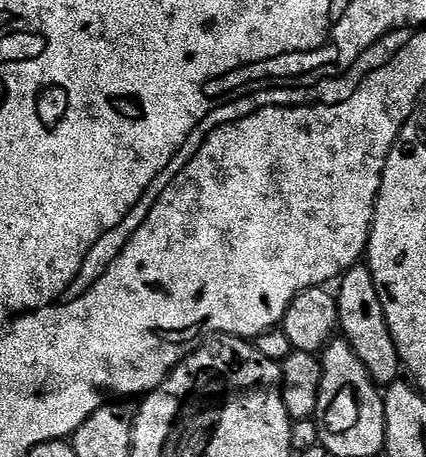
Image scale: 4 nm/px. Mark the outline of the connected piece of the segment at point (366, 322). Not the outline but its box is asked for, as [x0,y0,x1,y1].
[336,262,404,386]

